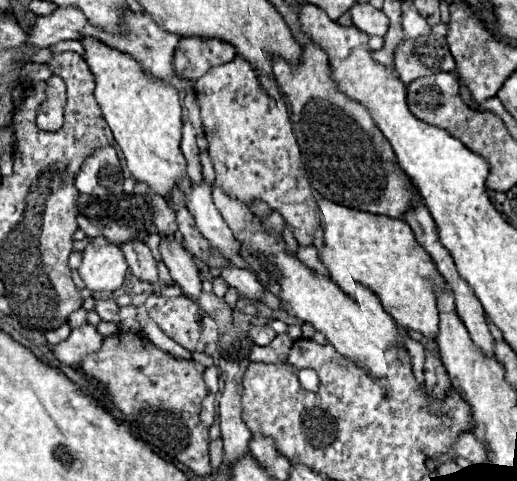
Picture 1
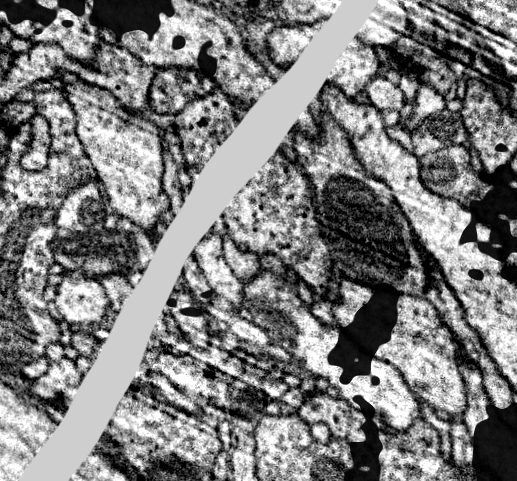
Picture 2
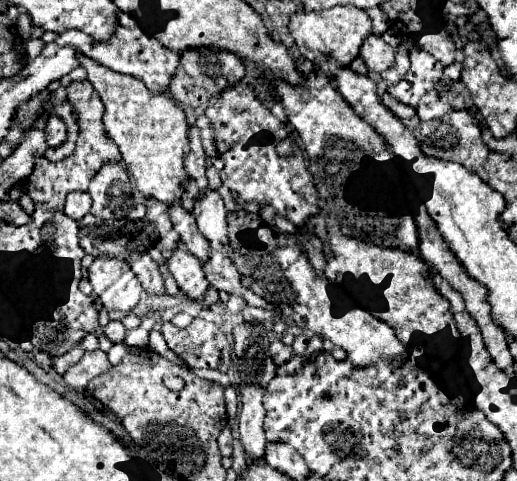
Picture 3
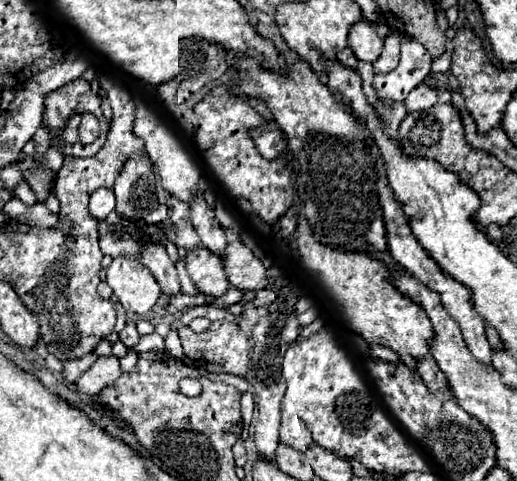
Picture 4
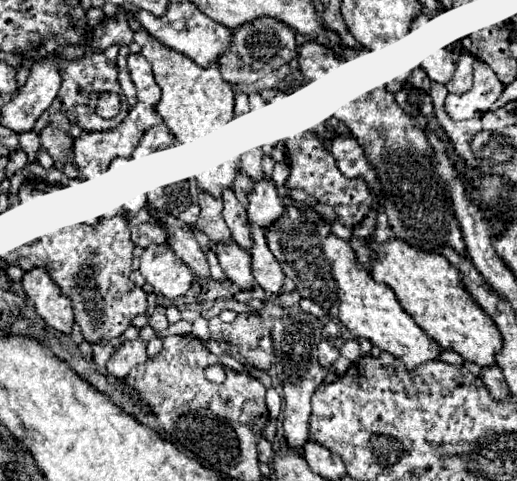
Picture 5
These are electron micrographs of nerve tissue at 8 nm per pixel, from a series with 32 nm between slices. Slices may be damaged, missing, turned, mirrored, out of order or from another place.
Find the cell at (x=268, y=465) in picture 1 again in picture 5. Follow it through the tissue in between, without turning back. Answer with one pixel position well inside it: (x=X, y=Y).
(x=322, y=461)

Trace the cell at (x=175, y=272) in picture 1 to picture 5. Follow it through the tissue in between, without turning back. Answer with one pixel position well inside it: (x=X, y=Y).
(x=236, y=262)

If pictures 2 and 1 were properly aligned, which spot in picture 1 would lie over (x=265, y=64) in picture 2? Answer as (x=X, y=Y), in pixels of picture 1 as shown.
(x=277, y=6)

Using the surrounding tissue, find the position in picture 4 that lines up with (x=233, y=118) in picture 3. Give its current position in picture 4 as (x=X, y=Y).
(x=213, y=116)

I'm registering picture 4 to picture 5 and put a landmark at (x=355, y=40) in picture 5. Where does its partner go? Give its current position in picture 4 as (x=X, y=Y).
(x=290, y=52)

